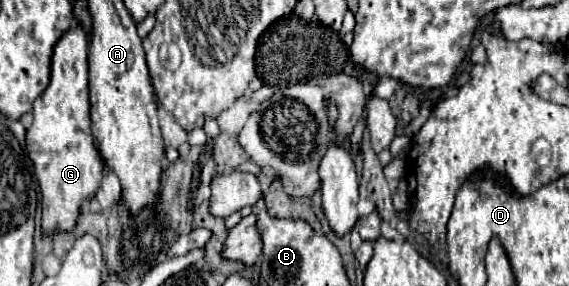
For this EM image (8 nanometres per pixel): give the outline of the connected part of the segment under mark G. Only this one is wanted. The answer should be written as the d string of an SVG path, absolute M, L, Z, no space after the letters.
M81 25L61 35L51 57L51 77L45 93L33 101L33 125L27 129L27 153L43 195L43 231L71 231L83 199L97 193L103 157L95 147L87 87L87 33Z

